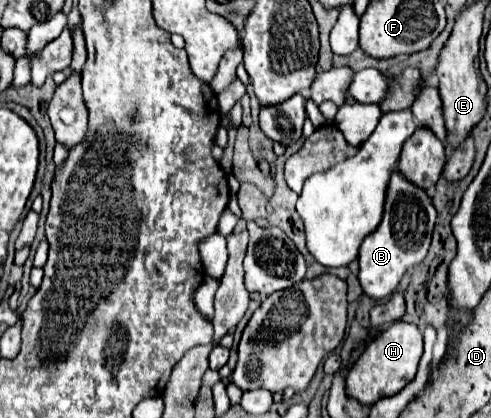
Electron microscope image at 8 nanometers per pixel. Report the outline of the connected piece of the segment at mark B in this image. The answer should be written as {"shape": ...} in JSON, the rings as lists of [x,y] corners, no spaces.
{"shape":[[[393,172],[389,182],[389,192],[385,200],[385,214],[375,232],[371,232],[361,248],[359,248],[359,284],[365,296],[373,300],[381,300],[395,292],[403,274],[417,266],[429,250],[433,224],[435,224],[435,208],[421,188],[409,184],[399,172]]]}

